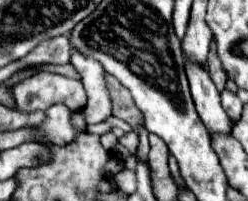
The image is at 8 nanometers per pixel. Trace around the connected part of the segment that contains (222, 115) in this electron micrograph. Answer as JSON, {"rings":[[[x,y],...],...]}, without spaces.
{"rings":[[[185,61],[187,79],[191,85],[191,95],[197,107],[199,117],[203,119],[209,133],[229,133],[231,131],[231,119],[227,119],[227,113],[221,107],[219,91],[215,83],[209,77],[209,71],[205,67],[199,67],[199,63]]]}

